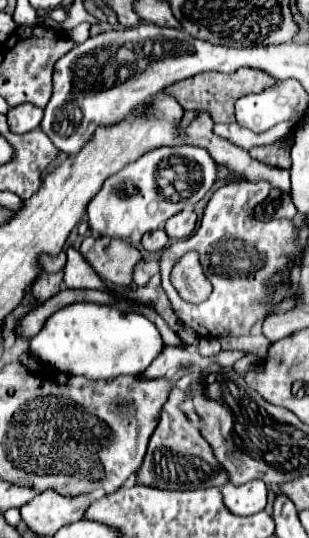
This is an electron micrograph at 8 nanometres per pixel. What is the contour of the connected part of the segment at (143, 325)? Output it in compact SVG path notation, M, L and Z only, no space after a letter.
M74 302L52 314L44 328L30 340L30 354L52 368L84 376L88 380L112 380L122 374L142 374L164 350L158 328L138 312L122 312L118 306Z

